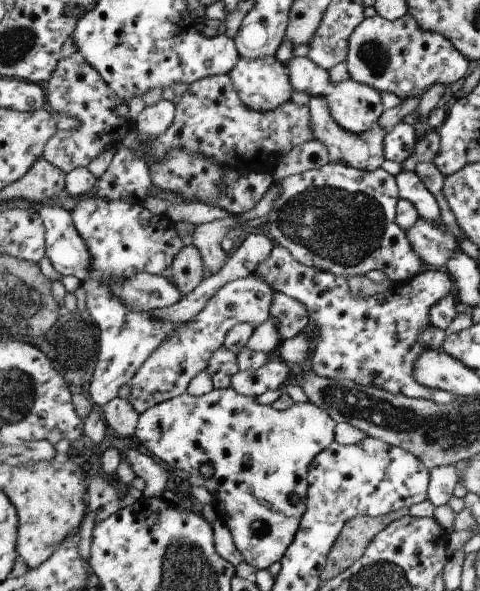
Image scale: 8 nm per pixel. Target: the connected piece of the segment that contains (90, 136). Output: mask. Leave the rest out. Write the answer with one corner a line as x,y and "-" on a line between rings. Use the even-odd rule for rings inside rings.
76,51
69,58
62,58
53,76
45,88
47,103
52,111
60,116
74,119
72,129
57,129
54,137
48,141
42,158
58,166
67,174
77,167
87,168
92,161
110,147
120,147
120,141
131,132
134,122
116,113
123,99
106,83
102,74
82,55

